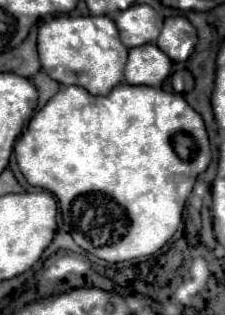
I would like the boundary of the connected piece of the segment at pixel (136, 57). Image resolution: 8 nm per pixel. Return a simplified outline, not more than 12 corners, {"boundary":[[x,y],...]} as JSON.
{"boundary":[[157,45],[129,49],[125,81],[161,87],[171,59]]}

